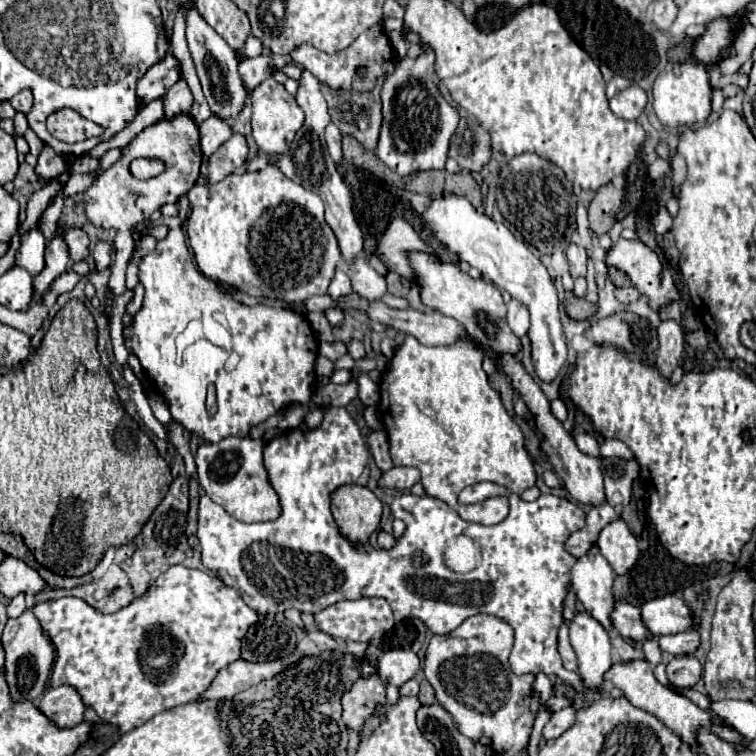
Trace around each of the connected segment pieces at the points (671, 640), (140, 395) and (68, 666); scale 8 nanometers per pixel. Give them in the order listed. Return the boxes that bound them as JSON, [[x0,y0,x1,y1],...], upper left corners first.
[[658,630,700,656],[124,366,166,438],[34,566,260,734]]

